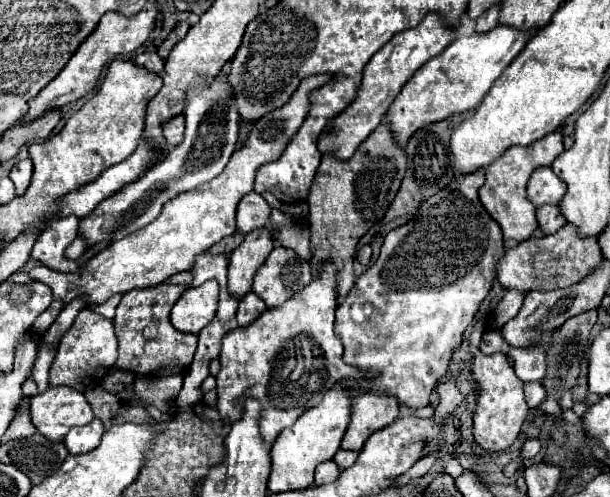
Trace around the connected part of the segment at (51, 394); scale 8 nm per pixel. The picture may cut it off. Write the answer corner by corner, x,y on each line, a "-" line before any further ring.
51,386
31,398
31,420
35,428
51,440
63,440
73,426
85,426
93,412
85,396
67,386

